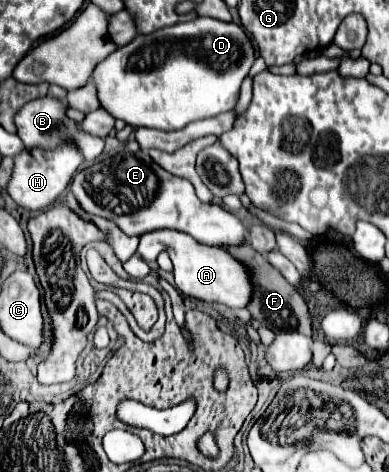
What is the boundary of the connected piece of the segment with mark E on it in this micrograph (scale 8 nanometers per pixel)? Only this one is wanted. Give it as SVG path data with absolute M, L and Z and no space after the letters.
M122 151L78 171L74 183L70 183L70 191L84 211L114 221L126 235L142 235L154 229L176 229L192 235L204 245L232 245L242 243L248 233L238 217L216 203L202 203L186 179L170 175L144 151L130 155L128 151Z

